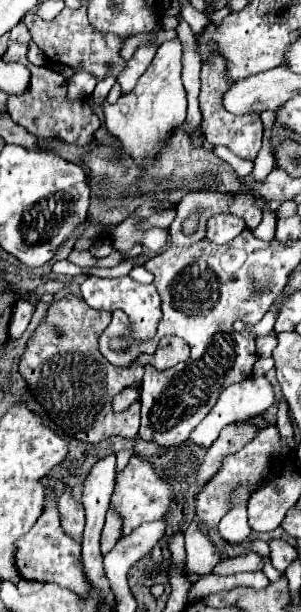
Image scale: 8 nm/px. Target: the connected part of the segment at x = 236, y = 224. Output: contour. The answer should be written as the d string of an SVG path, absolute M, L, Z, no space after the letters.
M215 215L207 223L207 237L209 241L223 245L235 239L245 229L245 221L235 215Z

